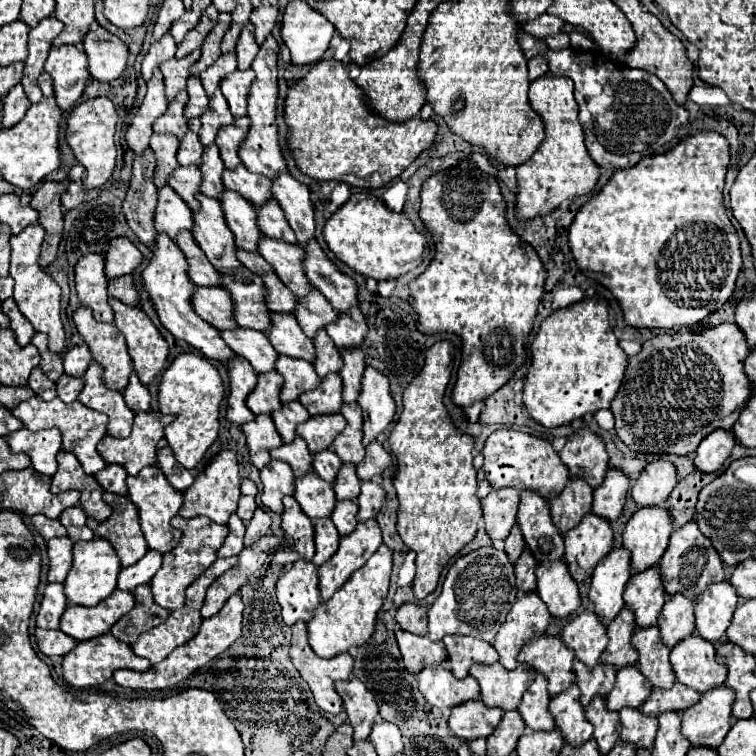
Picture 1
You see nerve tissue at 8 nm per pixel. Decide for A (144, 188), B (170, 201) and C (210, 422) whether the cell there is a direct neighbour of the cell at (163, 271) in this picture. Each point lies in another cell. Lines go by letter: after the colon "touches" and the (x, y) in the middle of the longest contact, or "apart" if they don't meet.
A: touches (154, 240)
B: touches (166, 234)
C: touches (204, 356)

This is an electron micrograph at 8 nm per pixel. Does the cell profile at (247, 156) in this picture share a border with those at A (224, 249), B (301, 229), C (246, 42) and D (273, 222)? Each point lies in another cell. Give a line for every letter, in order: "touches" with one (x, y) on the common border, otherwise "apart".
A: apart
B: touches (279, 174)
C: touches (254, 57)
D: apart

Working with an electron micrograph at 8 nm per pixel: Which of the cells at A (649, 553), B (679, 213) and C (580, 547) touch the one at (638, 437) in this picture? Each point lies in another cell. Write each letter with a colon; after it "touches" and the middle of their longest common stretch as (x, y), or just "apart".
A: apart
B: touches (674, 330)
C: apart

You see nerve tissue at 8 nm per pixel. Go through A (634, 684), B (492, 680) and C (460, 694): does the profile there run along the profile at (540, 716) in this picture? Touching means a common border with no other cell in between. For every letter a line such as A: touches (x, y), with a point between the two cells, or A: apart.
A: apart
B: touches (524, 691)
C: apart

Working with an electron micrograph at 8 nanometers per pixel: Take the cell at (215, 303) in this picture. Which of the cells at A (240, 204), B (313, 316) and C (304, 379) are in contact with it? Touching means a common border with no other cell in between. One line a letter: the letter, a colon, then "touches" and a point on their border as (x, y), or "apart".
A: apart
B: apart
C: apart

